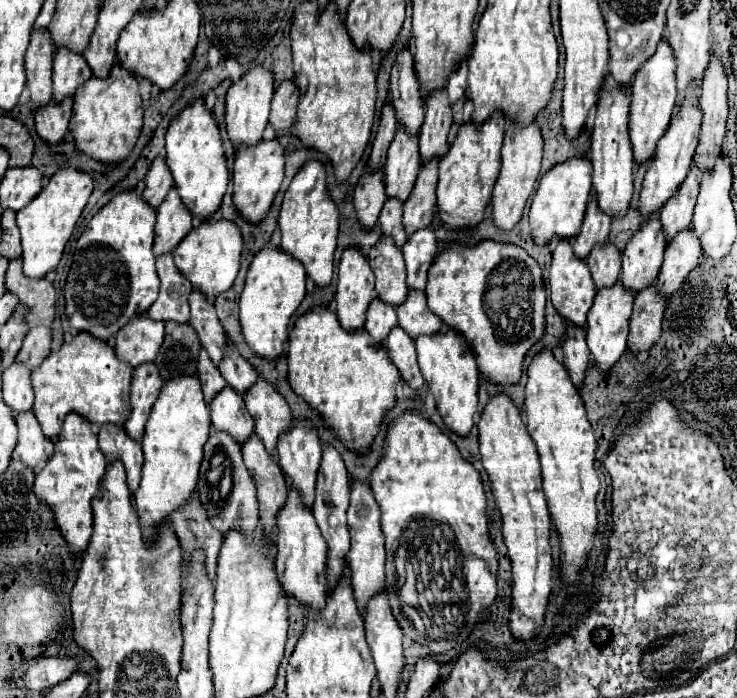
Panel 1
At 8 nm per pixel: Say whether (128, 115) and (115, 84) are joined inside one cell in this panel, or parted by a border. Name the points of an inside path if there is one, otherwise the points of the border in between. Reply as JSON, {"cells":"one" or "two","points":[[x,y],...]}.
{"cells":"one","points":[[129,98]]}

